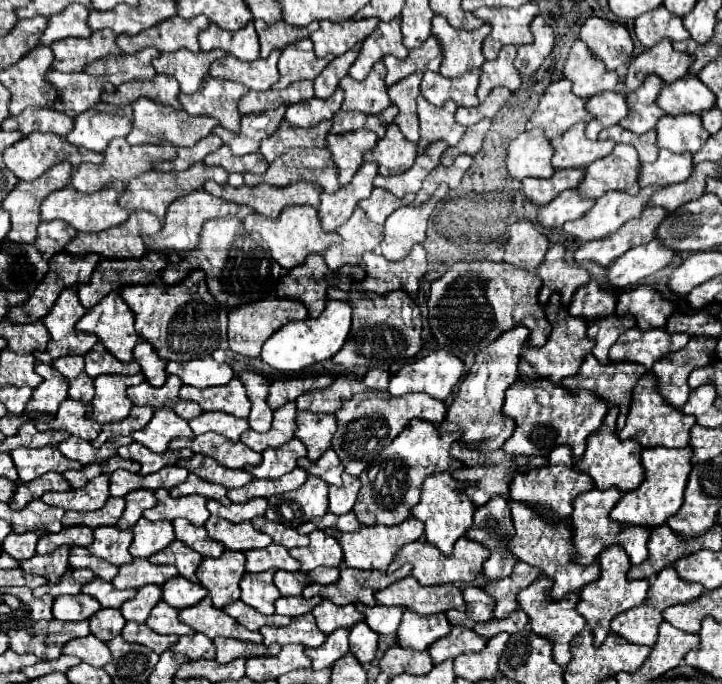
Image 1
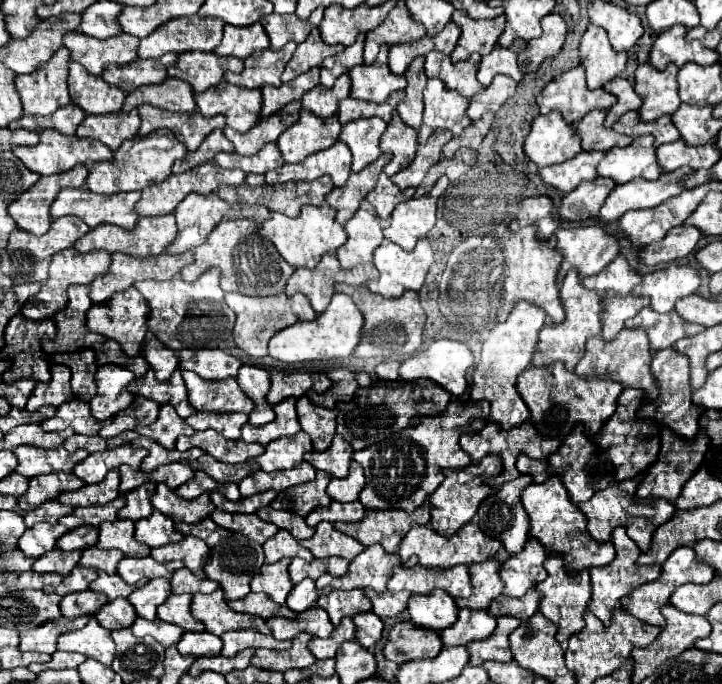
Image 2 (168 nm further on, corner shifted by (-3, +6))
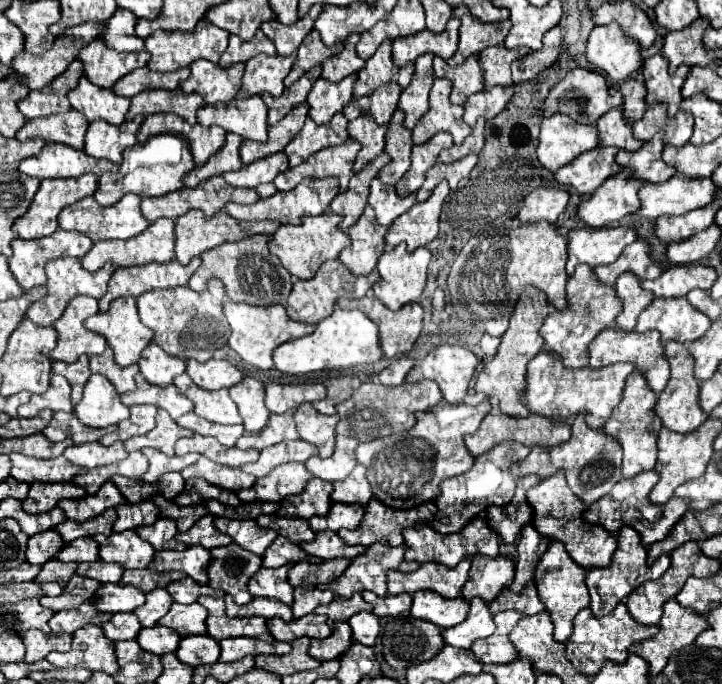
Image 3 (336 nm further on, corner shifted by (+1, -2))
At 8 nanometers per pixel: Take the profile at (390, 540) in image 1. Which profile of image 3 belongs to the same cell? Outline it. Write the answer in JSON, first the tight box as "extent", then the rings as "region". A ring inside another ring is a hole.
{"extent":[337,498,437,546],"region":[[[371,498],[365,506],[365,516],[357,530],[339,530],[337,534],[347,544],[371,546],[375,542],[389,542],[391,546],[403,544],[403,530],[415,526],[417,522],[427,522],[437,512],[435,502],[425,502],[417,510],[389,510],[381,506],[377,498]]]}

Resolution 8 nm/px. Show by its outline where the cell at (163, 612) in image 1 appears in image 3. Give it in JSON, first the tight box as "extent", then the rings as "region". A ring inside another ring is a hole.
{"extent":[159,602,207,638],"region":[[[173,602],[171,610],[159,620],[159,624],[173,628],[181,638],[193,636],[193,634],[207,634],[205,630],[205,618],[207,610],[201,604],[179,604]]]}

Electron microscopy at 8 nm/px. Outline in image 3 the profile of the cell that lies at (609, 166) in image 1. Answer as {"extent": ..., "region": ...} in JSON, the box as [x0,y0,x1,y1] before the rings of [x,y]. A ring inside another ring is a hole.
{"extent":[617,132,675,182],"region":[[[659,132],[649,142],[645,142],[641,146],[641,150],[637,150],[637,152],[619,150],[617,162],[623,168],[633,168],[641,180],[665,182],[675,174],[675,170],[673,170],[673,166],[663,162],[663,158],[661,158],[663,148],[665,148],[665,138]]]}

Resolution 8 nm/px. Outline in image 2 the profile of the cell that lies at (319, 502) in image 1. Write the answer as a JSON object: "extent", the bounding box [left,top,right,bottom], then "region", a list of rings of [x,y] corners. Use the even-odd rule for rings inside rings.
{"extent":[271,472,331,518],"region":[[[317,472],[317,478],[313,482],[307,482],[303,486],[293,486],[289,490],[279,492],[277,498],[271,502],[271,506],[275,510],[289,510],[289,512],[305,518],[311,510],[331,504],[331,498],[325,492],[329,480],[331,480],[329,474]]]}

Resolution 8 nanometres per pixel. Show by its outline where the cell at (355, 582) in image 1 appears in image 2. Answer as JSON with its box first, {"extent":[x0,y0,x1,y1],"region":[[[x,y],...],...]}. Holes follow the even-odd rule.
{"extent":[331,544,399,594],"region":[[[373,544],[351,560],[349,572],[345,576],[331,580],[331,588],[335,590],[373,588],[375,592],[383,594],[387,590],[385,588],[387,580],[393,576],[393,566],[397,564],[399,564],[397,554],[387,554],[379,544]]]}

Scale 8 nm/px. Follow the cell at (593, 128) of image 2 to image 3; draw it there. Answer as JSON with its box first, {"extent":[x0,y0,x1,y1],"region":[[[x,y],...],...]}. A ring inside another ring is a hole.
{"extent":[597,108,643,150],"region":[[[611,108],[605,116],[597,120],[597,130],[601,134],[601,144],[599,146],[617,146],[621,150],[639,150],[643,142],[639,138],[633,138],[631,124],[625,122],[623,108]]]}

